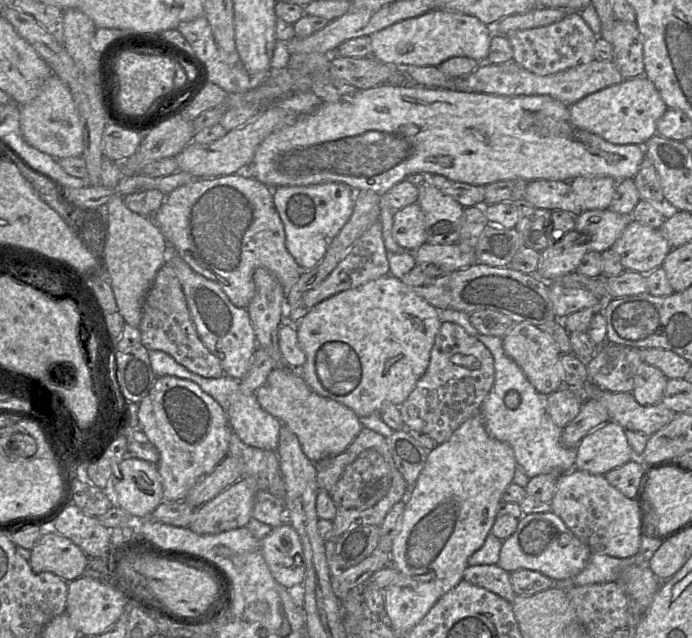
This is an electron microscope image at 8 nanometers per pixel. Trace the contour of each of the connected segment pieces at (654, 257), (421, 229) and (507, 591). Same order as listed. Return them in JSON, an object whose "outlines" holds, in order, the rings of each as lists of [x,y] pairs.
{"outlines":[[[[630,221],[610,249],[619,256],[625,270],[636,271],[646,275],[661,267],[672,248],[659,229],[653,229],[637,221]]],[[[417,202],[395,211],[392,234],[407,251],[415,251],[426,243],[425,216]]],[[[497,564],[468,566],[463,580],[493,592],[512,603],[515,594],[510,582],[510,573]]]]}

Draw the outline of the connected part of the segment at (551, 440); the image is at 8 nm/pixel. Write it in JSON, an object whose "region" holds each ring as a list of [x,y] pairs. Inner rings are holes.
{"region":[[[451,308],[440,311],[440,318],[442,322],[446,321],[459,324],[469,335],[474,336],[481,341],[488,348],[494,358],[494,385],[492,386],[492,389],[480,409],[480,414],[489,434],[492,437],[507,443],[513,449],[517,464],[524,469],[529,478],[534,478],[543,474],[561,476],[575,469],[576,448],[565,448],[561,444],[560,437],[562,429],[554,424],[547,411],[547,396],[539,393],[527,379],[517,363],[505,354],[503,349],[503,337],[481,334],[470,322],[469,316],[470,315],[465,312],[457,311]],[[510,391],[518,392],[521,397],[520,406],[514,410],[509,409],[505,404],[505,397]]]}

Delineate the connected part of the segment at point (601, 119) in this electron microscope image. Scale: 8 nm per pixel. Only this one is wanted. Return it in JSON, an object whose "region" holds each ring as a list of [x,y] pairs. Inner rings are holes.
{"region":[[[645,75],[592,93],[569,106],[571,122],[612,144],[644,146],[654,136],[658,120],[668,109],[657,88]]]}

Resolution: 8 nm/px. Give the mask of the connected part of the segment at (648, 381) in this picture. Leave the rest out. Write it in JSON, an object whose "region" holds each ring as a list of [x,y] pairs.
{"region":[[[643,362],[635,375],[632,395],[642,406],[652,406],[661,402],[668,378],[661,370]]]}

